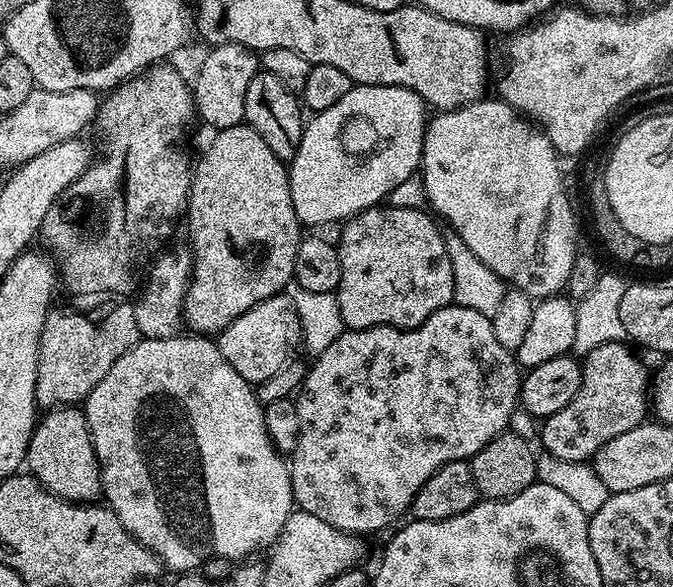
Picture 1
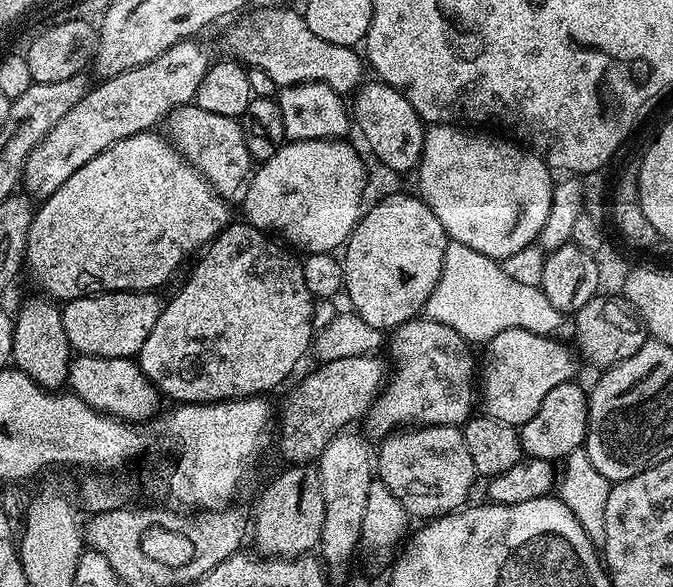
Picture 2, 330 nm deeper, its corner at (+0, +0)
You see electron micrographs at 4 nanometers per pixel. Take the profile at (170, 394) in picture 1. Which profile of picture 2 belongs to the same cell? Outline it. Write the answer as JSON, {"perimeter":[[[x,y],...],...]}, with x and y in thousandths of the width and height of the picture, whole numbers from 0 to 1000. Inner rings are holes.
{"perimeter":[[[108,605],[107,620],[101,627],[100,659],[143,702],[174,709],[178,716],[192,719],[224,717],[236,704],[232,700],[241,687],[238,670],[214,642],[207,618],[187,606],[152,610],[150,606]]]}

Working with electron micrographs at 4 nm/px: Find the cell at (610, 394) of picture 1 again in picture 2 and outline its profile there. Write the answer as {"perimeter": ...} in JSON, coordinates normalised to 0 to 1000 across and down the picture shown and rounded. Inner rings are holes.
{"perimeter":[[[842,647],[835,658],[823,658],[823,664],[817,664],[817,671],[805,678],[799,705],[793,705],[788,719],[771,724],[773,756],[779,763],[780,779],[832,787],[848,770],[866,765],[868,748],[874,738],[874,668],[856,652]]]}

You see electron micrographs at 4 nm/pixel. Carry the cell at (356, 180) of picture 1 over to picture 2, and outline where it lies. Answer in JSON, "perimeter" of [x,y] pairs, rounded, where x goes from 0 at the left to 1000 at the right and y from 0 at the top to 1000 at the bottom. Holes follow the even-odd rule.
{"perimeter":[[[435,239],[425,242],[413,257],[398,273],[391,274],[376,291],[374,308],[366,324],[366,337],[360,349],[360,359],[364,361],[367,380],[385,388],[388,395],[397,395],[406,404],[415,405],[423,417],[435,424],[447,422],[447,431],[462,433],[467,429],[498,431],[516,411],[517,400],[529,390],[529,382],[536,371],[538,353],[535,346],[541,341],[541,273],[517,247],[511,239]]]}

